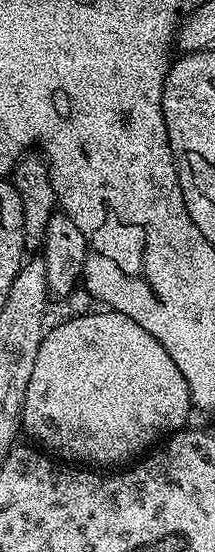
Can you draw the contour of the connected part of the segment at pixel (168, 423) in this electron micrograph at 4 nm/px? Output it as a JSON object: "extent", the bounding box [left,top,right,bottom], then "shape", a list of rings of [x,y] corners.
{"extent":[22,310,194,470],"shape":[[[93,310],[87,316],[73,315],[68,319],[72,320],[62,321],[57,328],[49,327],[44,333],[44,341],[38,346],[38,358],[34,358],[34,374],[30,374],[30,386],[26,386],[26,398],[24,399],[22,428],[25,433],[29,432],[34,439],[41,440],[41,442],[36,442],[43,445],[45,449],[53,448],[53,450],[48,450],[65,461],[83,462],[88,466],[99,466],[104,470],[112,470],[117,466],[131,465],[133,461],[143,457],[153,447],[151,444],[156,439],[159,441],[161,438],[183,429],[189,423],[188,415],[194,412],[194,405],[190,398],[190,390],[186,386],[186,378],[182,378],[182,370],[178,370],[178,366],[174,366],[174,358],[170,358],[170,354],[166,354],[162,342],[158,342],[158,338],[154,338],[154,334],[146,334],[146,330],[142,330],[142,326],[138,326],[138,322],[134,322],[134,318],[126,318],[126,314],[118,314],[111,310]]]}

